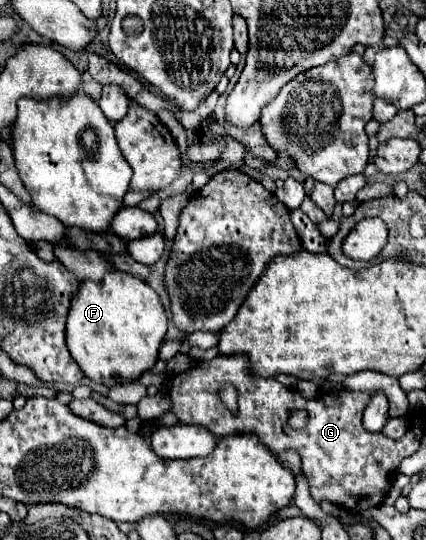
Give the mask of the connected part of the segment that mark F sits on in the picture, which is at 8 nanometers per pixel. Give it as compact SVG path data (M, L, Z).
M108 271L98 283L80 281L78 291L72 295L72 307L68 311L66 323L66 345L86 377L106 387L114 387L138 379L156 363L158 347L166 335L166 323L168 321L160 297L146 281L140 281L124 271Z

